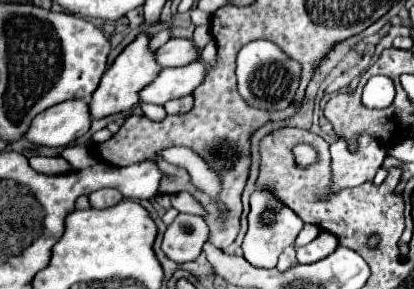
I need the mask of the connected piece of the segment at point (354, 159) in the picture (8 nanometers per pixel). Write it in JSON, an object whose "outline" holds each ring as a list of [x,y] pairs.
{"outline":[[[368,135],[358,137],[358,151],[350,153],[344,139],[336,139],[330,145],[332,153],[332,187],[356,187],[372,181],[382,161],[386,159],[386,147],[372,141]]]}

